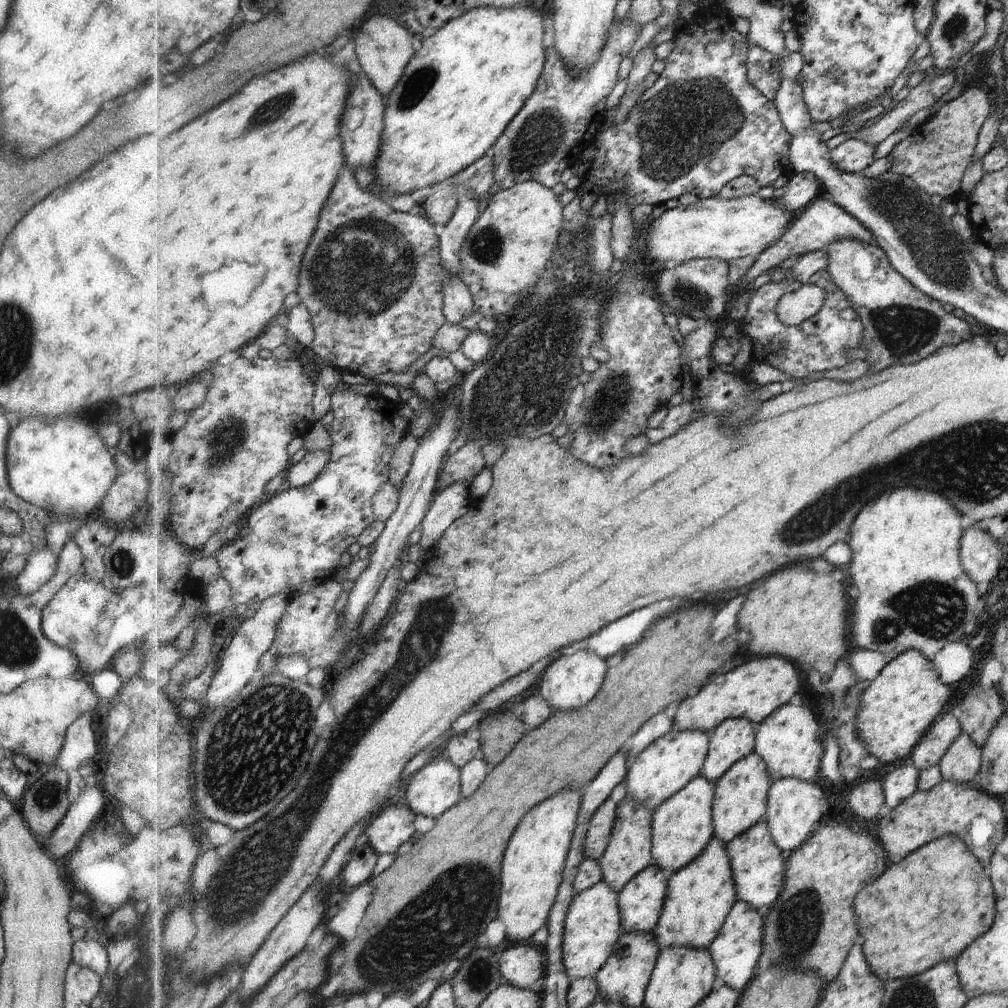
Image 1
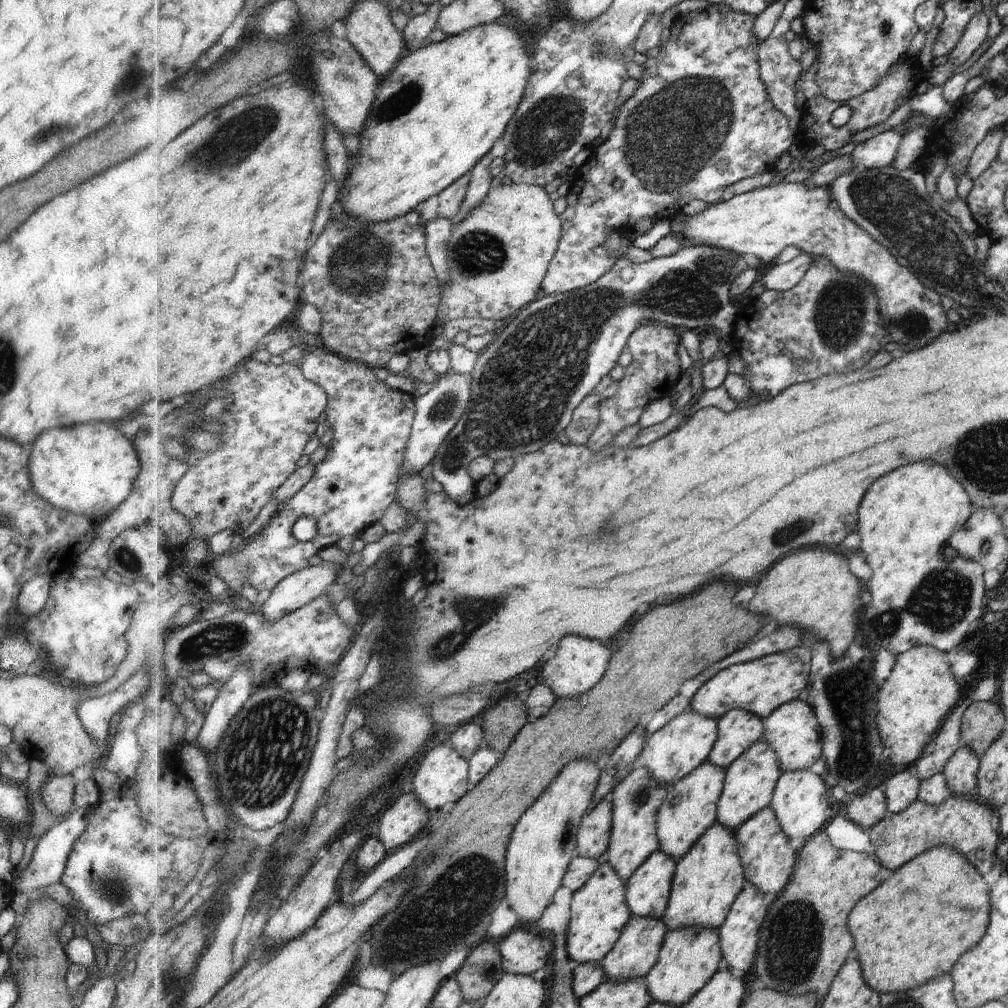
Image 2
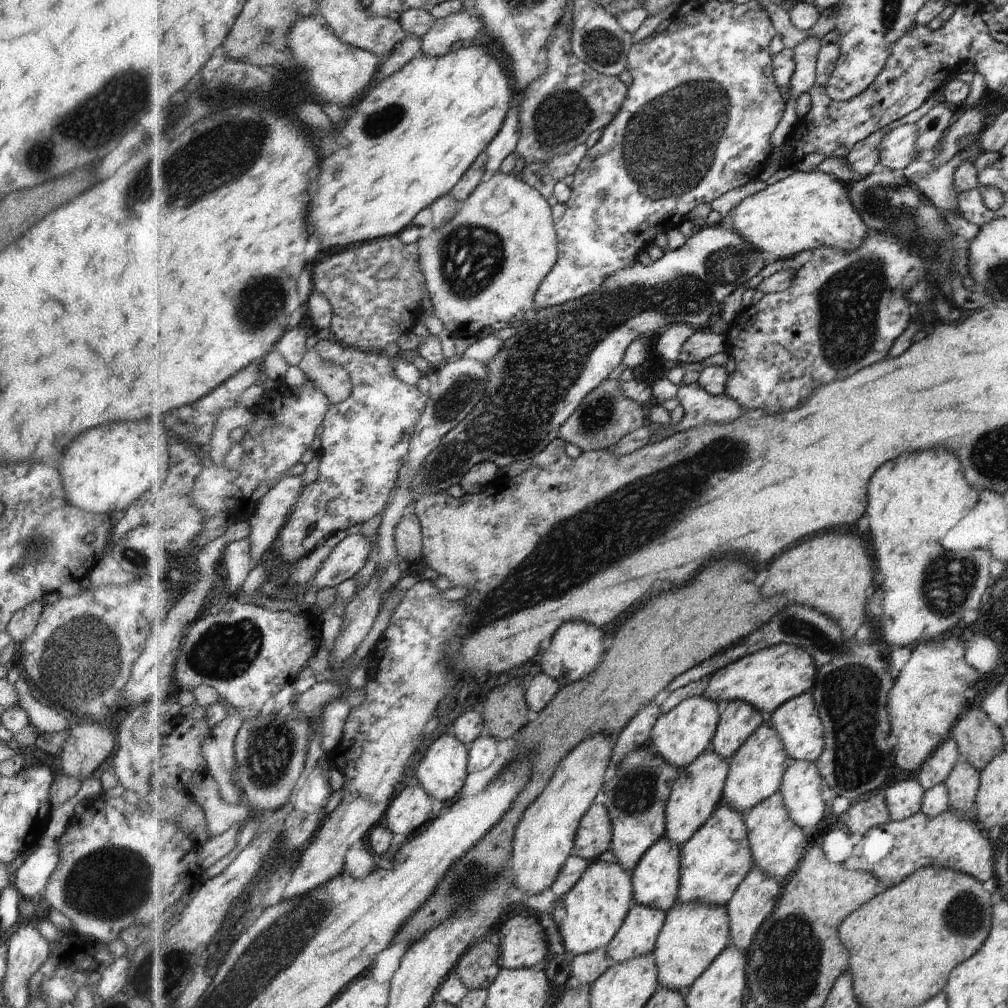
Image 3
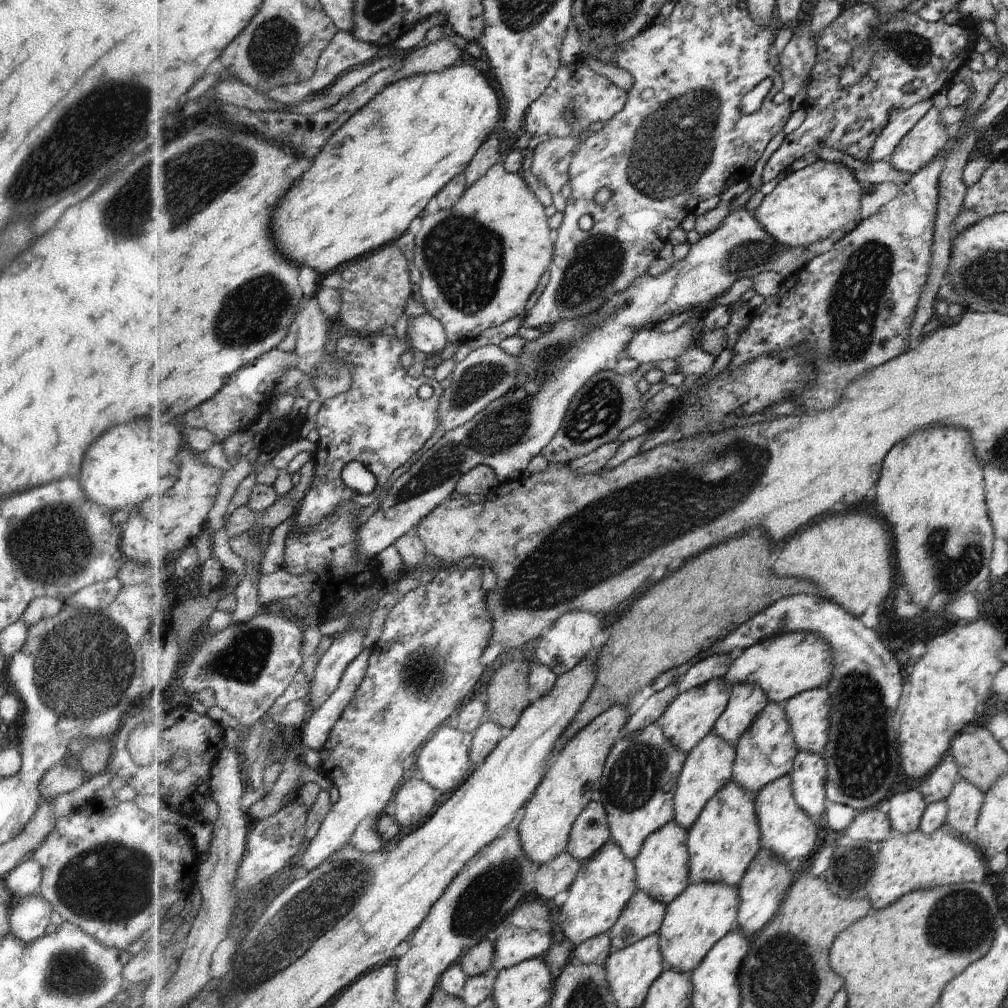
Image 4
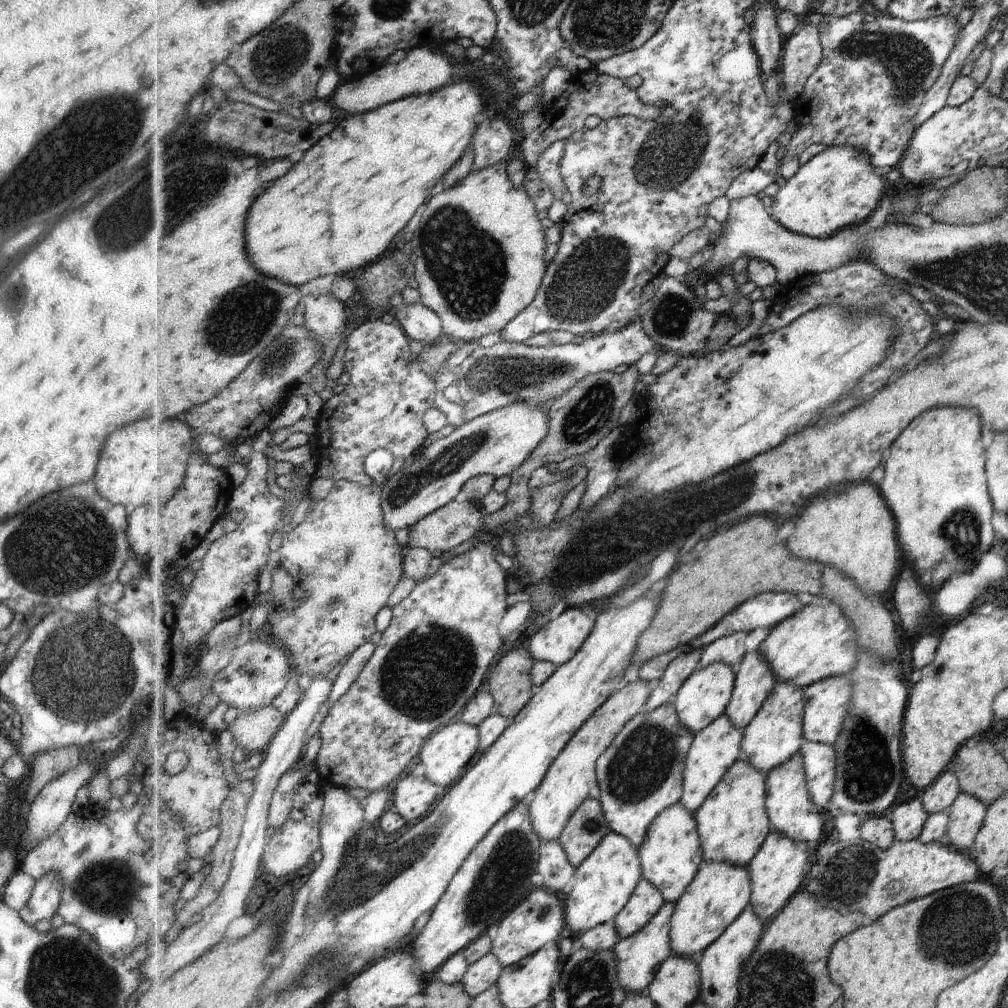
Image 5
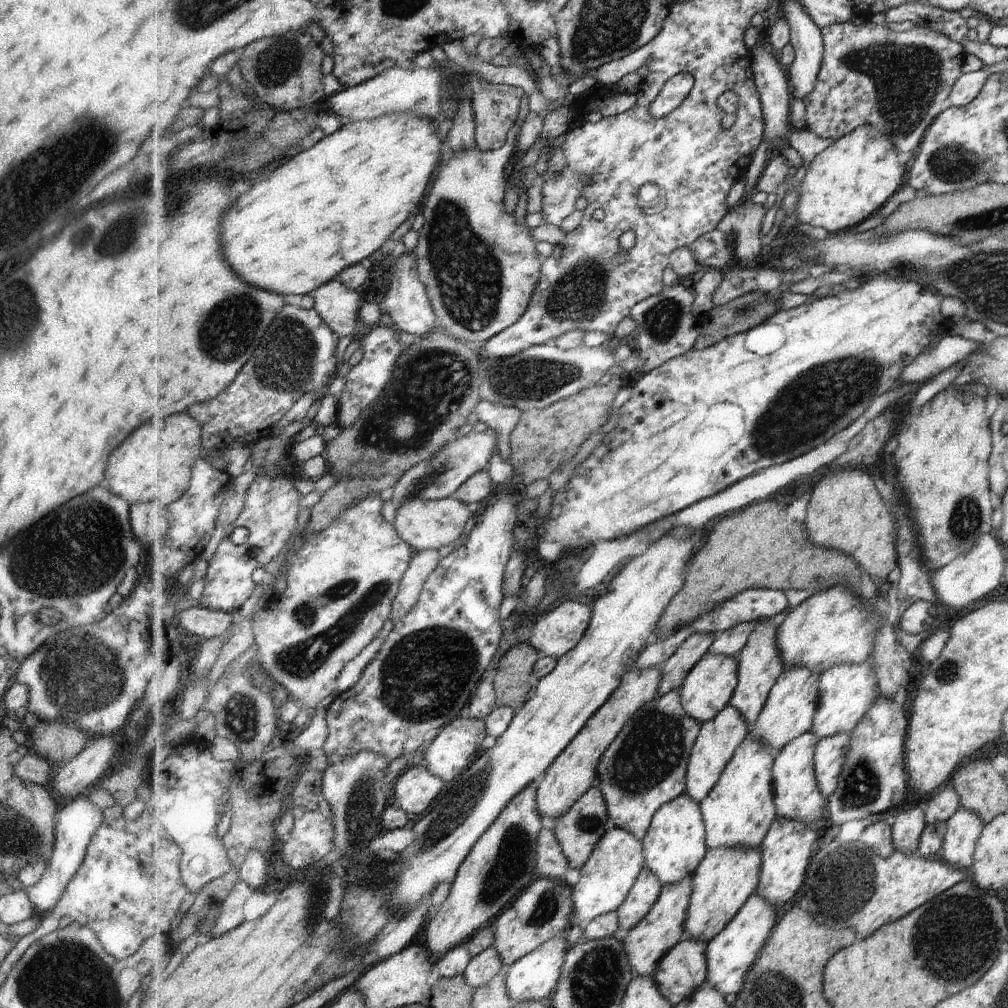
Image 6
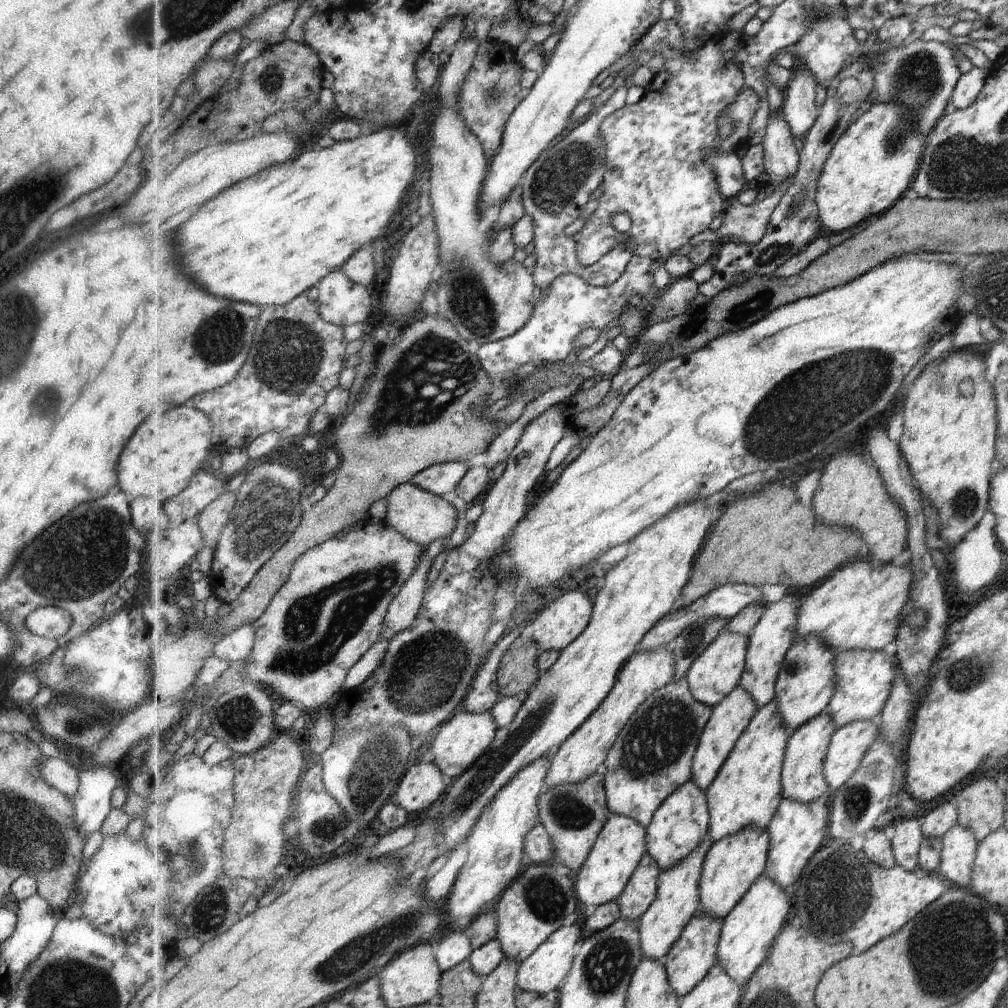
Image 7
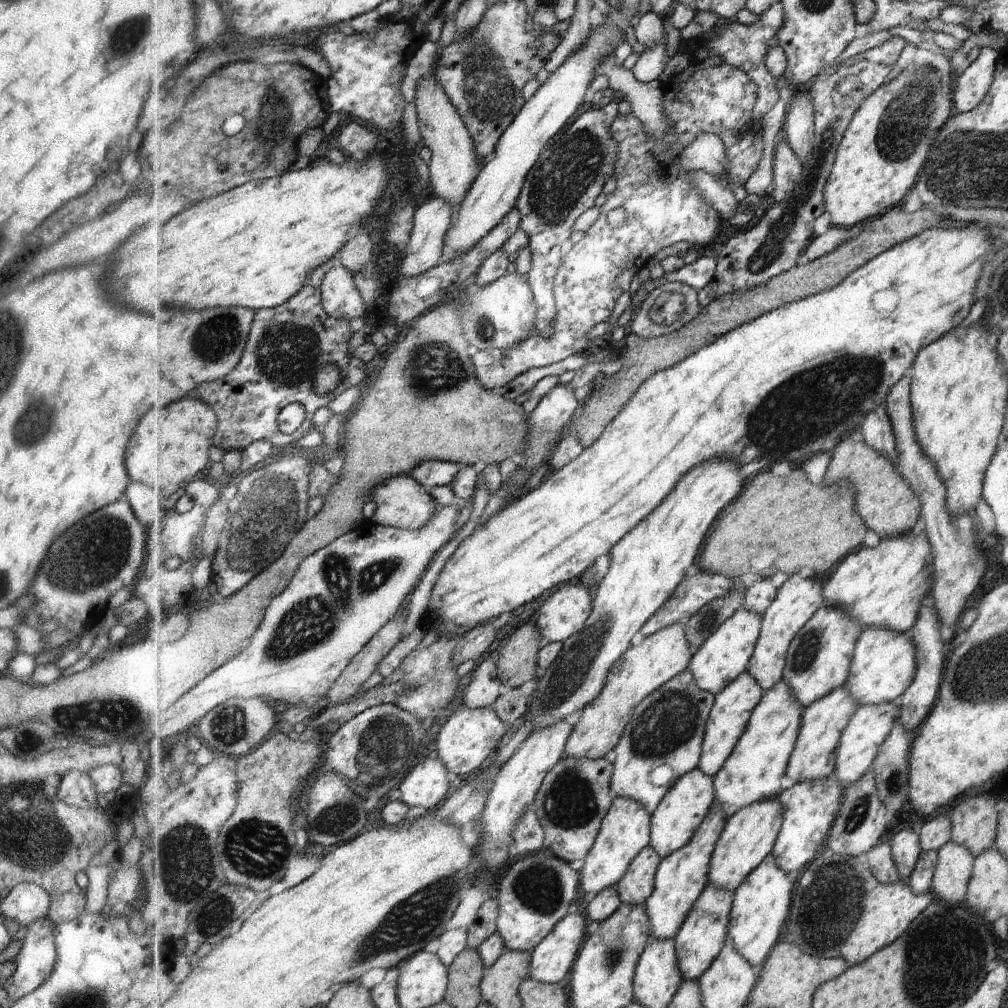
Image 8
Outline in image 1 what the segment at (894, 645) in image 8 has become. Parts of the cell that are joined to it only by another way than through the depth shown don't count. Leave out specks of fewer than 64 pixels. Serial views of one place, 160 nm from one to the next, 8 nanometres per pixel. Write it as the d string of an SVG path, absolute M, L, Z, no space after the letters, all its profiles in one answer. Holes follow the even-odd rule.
M786 704L762 723L754 723L754 727L757 729L756 751L765 759L773 782L787 777L817 782L817 778L821 776L823 736L827 730L821 718L815 716L813 708L803 704Z

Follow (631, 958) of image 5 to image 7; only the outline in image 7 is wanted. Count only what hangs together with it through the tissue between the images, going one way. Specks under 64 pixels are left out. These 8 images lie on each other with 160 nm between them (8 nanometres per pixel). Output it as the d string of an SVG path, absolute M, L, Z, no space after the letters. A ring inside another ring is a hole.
M709 833L707 838L699 844L693 855L683 860L673 868L662 870L655 903L639 921L639 936L642 941L643 959L662 961L671 948L678 943L685 928L702 911L702 898L699 896L699 884L703 866L706 864L707 852L710 852L714 841Z

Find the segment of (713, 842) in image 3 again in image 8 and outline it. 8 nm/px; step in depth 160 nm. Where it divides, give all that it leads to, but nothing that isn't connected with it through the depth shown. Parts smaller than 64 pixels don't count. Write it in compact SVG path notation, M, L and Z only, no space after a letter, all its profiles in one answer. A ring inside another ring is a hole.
M785 679L770 691L764 691L738 746L714 777L716 801L723 805L728 818L750 804L781 796L788 784L788 764L802 730L803 710L795 691Z

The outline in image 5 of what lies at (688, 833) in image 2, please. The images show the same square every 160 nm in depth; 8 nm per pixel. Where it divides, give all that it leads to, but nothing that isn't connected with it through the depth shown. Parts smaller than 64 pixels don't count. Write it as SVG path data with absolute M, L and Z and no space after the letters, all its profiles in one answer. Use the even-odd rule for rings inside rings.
M726 713L694 738L684 772L684 794L681 802L689 812L695 814L699 811L711 792L722 783L727 772L743 758L743 738L744 732L735 728Z

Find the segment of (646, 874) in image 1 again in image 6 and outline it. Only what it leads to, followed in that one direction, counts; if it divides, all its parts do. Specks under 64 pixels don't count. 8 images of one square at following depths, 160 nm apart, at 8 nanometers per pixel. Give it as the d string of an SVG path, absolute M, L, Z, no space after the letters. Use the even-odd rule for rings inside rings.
M687 792L666 802L656 812L643 841L646 866L659 877L663 886L680 883L688 874L693 876L709 850L701 805Z

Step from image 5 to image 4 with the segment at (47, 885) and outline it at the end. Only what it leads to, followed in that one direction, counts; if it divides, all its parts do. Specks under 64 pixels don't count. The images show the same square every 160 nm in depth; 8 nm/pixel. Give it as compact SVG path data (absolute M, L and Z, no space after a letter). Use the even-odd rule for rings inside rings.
M36 892L33 896L21 896L17 902L8 909L9 929L11 934L23 942L31 942L43 936L45 927L50 924L49 914L51 906Z

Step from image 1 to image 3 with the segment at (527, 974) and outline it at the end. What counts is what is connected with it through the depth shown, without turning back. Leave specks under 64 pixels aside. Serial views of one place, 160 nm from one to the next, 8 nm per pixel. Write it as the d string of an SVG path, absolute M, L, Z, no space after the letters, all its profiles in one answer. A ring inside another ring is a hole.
M517 913L500 925L498 933L500 940L498 962L503 969L531 968L549 956L547 936L545 936L543 926L535 918L535 914L523 916L523 913Z

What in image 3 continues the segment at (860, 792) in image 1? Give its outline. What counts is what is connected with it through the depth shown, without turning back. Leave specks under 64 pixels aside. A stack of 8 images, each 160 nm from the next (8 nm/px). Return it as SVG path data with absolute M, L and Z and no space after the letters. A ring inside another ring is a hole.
M882 792L858 800L841 818L841 824L863 838L873 827L880 827L892 821L890 810Z

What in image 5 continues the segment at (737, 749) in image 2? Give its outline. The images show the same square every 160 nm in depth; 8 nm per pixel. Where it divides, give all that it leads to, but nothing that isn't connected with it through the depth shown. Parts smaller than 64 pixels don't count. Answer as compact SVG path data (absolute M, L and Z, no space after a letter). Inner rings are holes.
M759 649L747 652L736 670L734 695L726 711L735 728L745 732L750 727L777 684L778 678Z

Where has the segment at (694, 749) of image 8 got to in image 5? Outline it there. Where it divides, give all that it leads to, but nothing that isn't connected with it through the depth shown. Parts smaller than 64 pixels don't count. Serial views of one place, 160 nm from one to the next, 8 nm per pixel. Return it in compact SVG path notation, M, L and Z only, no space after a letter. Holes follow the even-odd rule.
M668 702L653 712L642 712L632 719L615 738L615 744L611 744L611 748L599 758L598 786L602 793L599 800L602 802L608 824L612 831L625 836L638 850L646 843L651 824L667 811L667 808L682 802L684 772L694 738L691 730L679 720L674 704Z

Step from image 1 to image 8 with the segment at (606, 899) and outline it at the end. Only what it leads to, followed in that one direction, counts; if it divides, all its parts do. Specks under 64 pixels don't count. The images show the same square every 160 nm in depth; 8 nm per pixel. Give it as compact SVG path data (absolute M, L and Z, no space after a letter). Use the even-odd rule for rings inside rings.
M613 794L613 797L614 802L606 818L603 819L596 843L583 865L580 866L586 897L617 886L626 872L630 870L630 864L634 862L634 858L645 847L650 846L652 814L638 800L617 794Z

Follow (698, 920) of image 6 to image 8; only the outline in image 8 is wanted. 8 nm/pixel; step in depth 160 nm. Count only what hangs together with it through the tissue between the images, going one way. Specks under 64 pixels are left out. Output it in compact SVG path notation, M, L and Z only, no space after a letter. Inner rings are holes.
M779 796L743 807L741 811L728 818L722 838L719 839L718 846L714 850L714 858L710 866L710 882L735 894L750 872L753 872L767 856L774 852L784 821L783 811Z

